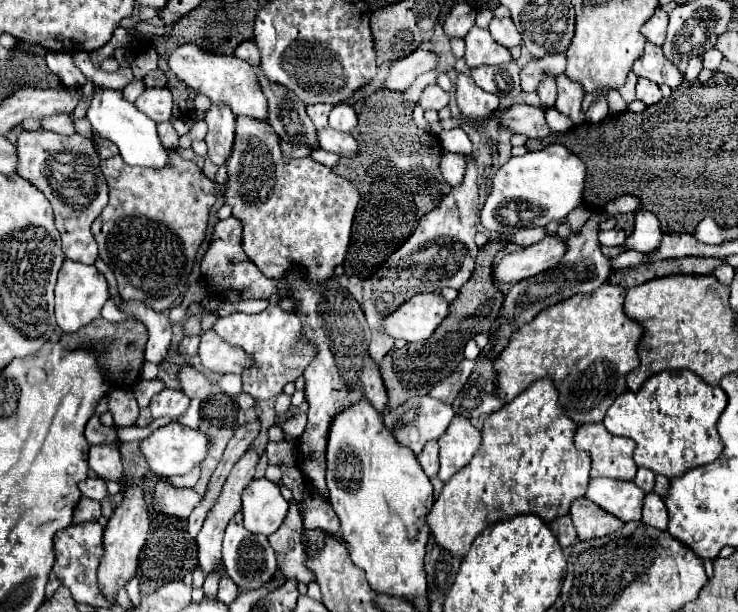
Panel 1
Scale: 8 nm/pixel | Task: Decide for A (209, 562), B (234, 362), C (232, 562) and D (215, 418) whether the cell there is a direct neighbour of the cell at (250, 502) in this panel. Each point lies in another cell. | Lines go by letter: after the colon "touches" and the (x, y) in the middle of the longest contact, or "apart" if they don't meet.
A: touches (243, 492)
B: apart
C: touches (248, 529)
D: apart

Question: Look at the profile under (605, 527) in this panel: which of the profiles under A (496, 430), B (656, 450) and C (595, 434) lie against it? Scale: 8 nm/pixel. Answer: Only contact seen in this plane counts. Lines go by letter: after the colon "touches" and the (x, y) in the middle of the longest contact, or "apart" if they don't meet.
A: touches (572, 501)
B: apart
C: apart

